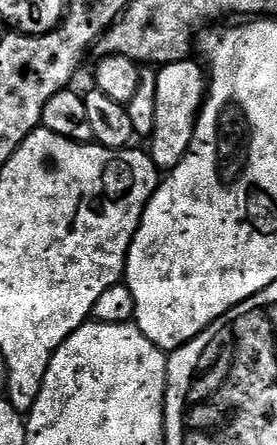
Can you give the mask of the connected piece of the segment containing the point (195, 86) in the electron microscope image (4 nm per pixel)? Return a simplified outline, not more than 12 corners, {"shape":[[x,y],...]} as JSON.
{"shape":[[195,60],[155,74],[149,153],[171,171],[191,147],[209,85]]}

